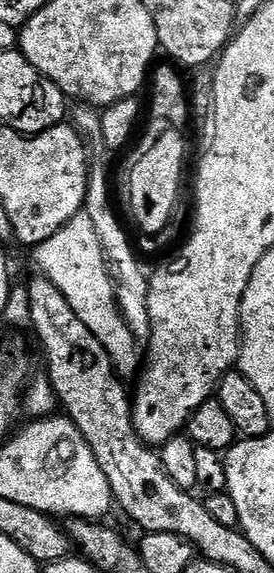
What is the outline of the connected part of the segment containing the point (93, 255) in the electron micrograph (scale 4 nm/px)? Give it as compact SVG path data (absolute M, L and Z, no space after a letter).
M86 212L77 213L65 227L56 231L56 235L52 235L52 239L40 243L33 253L34 261L38 264L37 272L60 287L80 323L84 323L84 327L88 327L96 339L100 339L115 370L122 375L137 374L140 369L140 345L134 340L132 331L124 323L122 312L118 310L114 285L106 270L106 256L100 247L96 227L92 227L92 219L88 219Z

